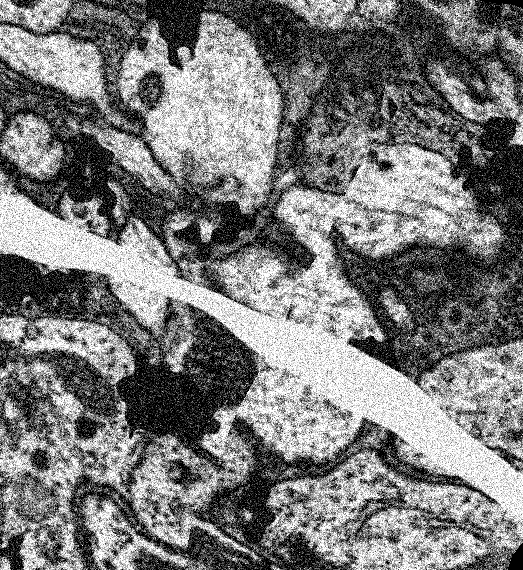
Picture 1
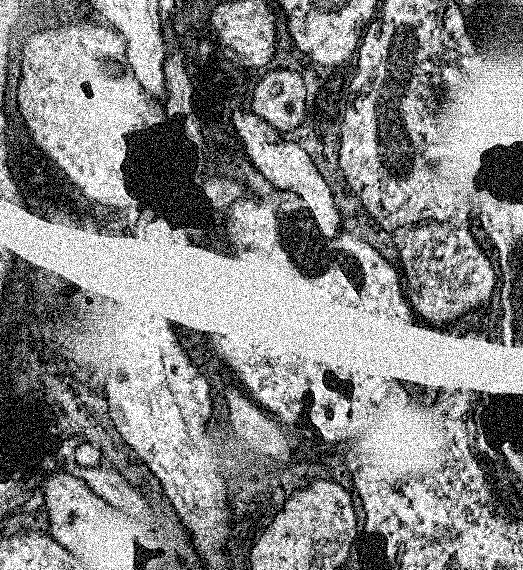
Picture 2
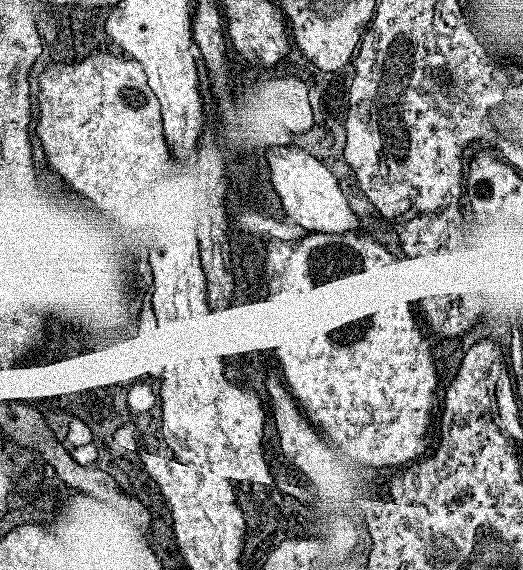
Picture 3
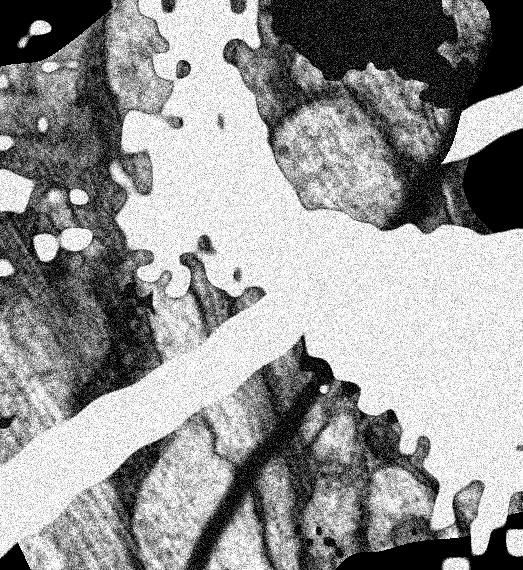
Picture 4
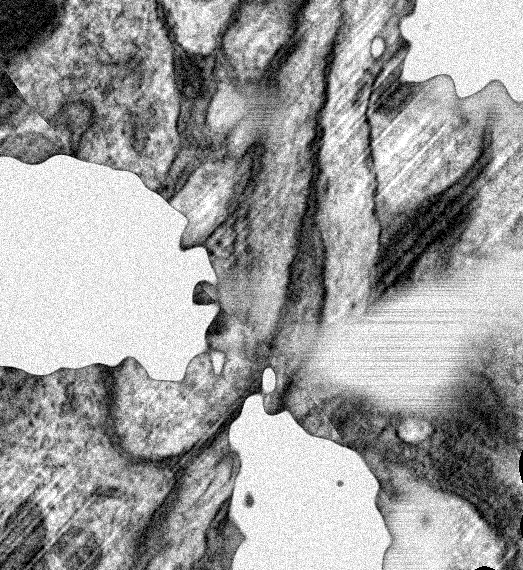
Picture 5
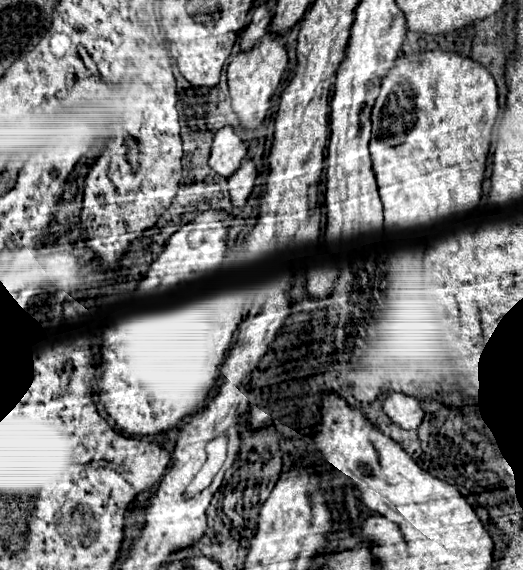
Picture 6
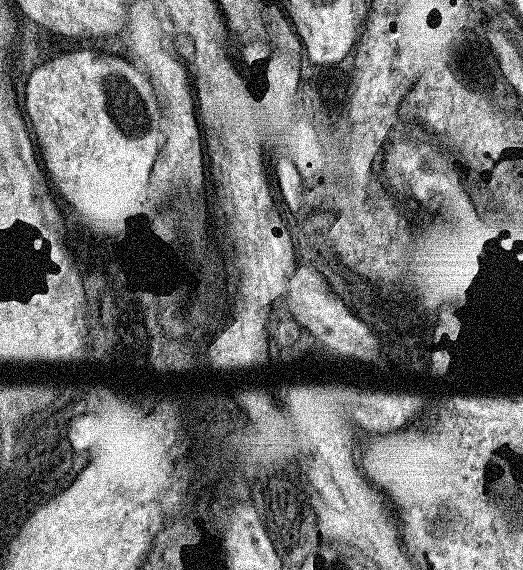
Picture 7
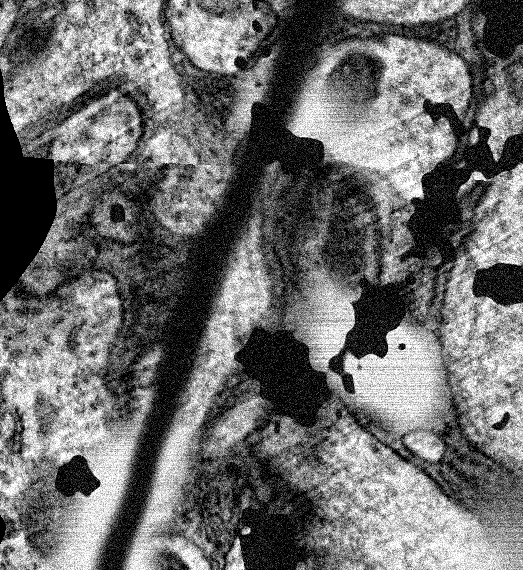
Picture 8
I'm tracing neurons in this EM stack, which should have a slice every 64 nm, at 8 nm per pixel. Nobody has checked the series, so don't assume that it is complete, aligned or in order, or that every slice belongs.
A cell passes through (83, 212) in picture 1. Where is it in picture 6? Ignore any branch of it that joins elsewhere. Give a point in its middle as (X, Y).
(228, 154)

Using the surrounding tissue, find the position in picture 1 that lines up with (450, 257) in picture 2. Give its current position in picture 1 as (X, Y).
(160, 487)

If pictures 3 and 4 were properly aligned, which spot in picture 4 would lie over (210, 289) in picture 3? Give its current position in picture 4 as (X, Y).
(199, 291)

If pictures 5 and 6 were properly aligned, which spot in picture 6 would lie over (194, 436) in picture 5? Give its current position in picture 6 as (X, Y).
(190, 407)

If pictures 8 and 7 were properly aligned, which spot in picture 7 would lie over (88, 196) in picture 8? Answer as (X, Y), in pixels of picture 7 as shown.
(462, 224)

